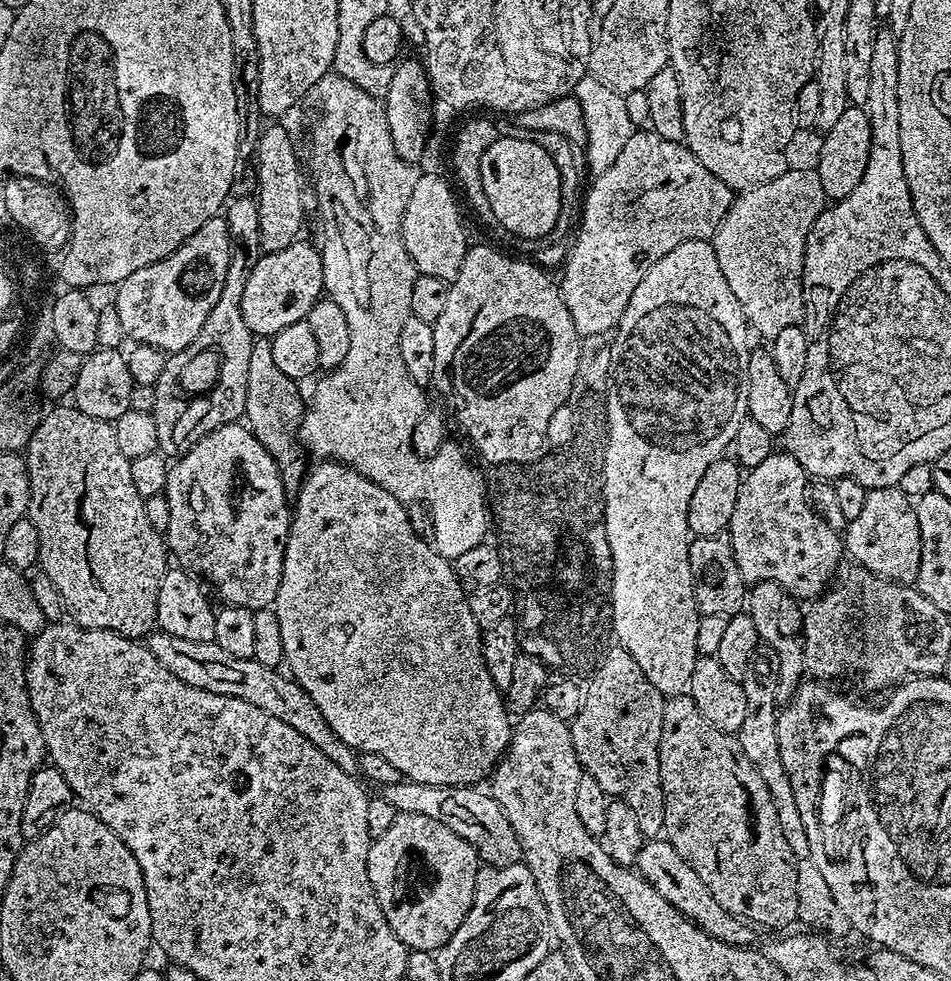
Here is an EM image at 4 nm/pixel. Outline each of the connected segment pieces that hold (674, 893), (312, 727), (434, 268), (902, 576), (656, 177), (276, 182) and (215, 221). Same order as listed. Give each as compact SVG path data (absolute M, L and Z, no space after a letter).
M667 838L649 839L638 854L635 867L644 880L650 882L650 886L654 886L654 890L658 890L658 894L662 894L666 902L670 902L670 906L677 908L687 920L698 925L706 934L718 938L718 942L742 948L751 945L752 939L758 935L757 929L747 920L741 920L740 917L722 910L722 906L714 902L714 894L706 890L706 882L702 882L702 878L698 878L694 870L690 870L686 858L682 858L682 854L678 854L678 850L670 846Z
M159 630L149 632L146 643L150 654L154 654L154 658L158 658L158 662L162 662L174 678L182 678L186 686L198 686L198 690L210 690L210 694L242 698L242 702L250 702L250 706L266 710L266 714L286 722L286 726L294 726L294 730L298 730L306 742L314 742L314 746L318 746L318 750L322 750L334 766L342 766L342 770L350 773L357 771L356 749L334 734L330 722L322 718L322 710L318 710L314 698L310 698L310 694L306 694L306 690L302 690L302 686L287 671L262 666L262 662L252 658L233 658L222 650L222 646L212 642L189 642L187 638L177 638Z
M425 171L420 175L418 186L414 186L410 202L406 202L406 210L402 214L400 237L419 275L450 282L458 270L462 270L462 258L468 252L470 239L464 233L464 224L460 221L460 208L456 205L457 193L453 185L449 184L432 172Z
M899 486L895 488L870 488L866 503L858 518L847 521L842 539L845 553L853 556L855 563L884 580L894 580L911 585L920 573L922 562L922 530L918 530L918 514L913 497L907 496Z
M651 130L633 131L630 142L626 142L626 146L622 146L622 154L618 154L618 158L614 158L614 166L610 166L610 170L599 173L593 180L596 181L589 188L587 185L586 191L583 193L582 211L578 221L578 231L575 233L576 241L573 242L572 249L568 252L568 261L564 264L564 277L559 277L558 280L559 290L566 302L566 310L570 310L570 318L574 318L574 326L581 338L600 336L603 332L611 333L620 323L622 314L626 310L626 302L630 302L630 294L634 294L634 289L638 287L638 282L642 282L646 270L650 270L650 266L654 266L654 262L666 258L666 254L670 254L670 250L674 250L674 246L682 246L682 242L711 241L712 237L716 235L722 218L726 218L726 210L730 210L734 199L734 193L731 188L726 186L726 182L718 182L718 178L714 178L714 174L710 174L710 170L706 170L706 166L702 166L702 162L698 162L698 158L694 158L694 154L687 146L681 142L670 142Z
M272 122L261 127L260 137L256 143L256 192L254 199L258 206L258 234L260 235L261 253L274 250L286 250L295 240L301 239L304 228L304 188L306 192L306 172L300 169L300 156L296 153L296 144L292 136L283 128L283 123Z
M223 215L211 216L178 250L174 250L166 258L154 262L150 266L142 266L142 270L134 270L130 278L126 278L115 289L114 307L118 310L118 319L122 321L122 330L129 341L138 344L149 344L165 354L180 352L192 348L194 338L198 338L198 330L202 330L202 322L214 310L214 302L218 302L218 294L222 294L222 286L226 282L226 270L232 257L232 239L228 229L228 221Z

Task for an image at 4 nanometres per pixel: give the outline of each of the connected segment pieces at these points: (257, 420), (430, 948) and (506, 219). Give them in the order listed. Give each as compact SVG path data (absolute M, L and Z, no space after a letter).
M253 339L250 346L250 363L246 369L246 394L242 401L242 416L246 426L262 442L264 449L280 465L280 477L284 493L294 498L304 483L306 468L300 464L292 464L299 458L300 444L296 441L295 432L299 433L306 415L306 400L300 397L301 385L297 381L286 378L282 369L274 366L274 350L271 339Z
M397 814L386 834L375 837L368 851L370 886L374 886L378 906L382 906L386 922L390 922L390 930L394 930L400 941L414 952L435 954L443 944L450 942L450 938L454 938L454 930L462 926L472 905L476 876L481 867L479 854L466 838L458 838L450 826L442 826L442 822L434 822L434 818L426 818L423 814Z
M497 135L496 141L482 154L480 189L501 229L504 227L520 240L551 237L560 213L560 171L543 144L515 135Z

